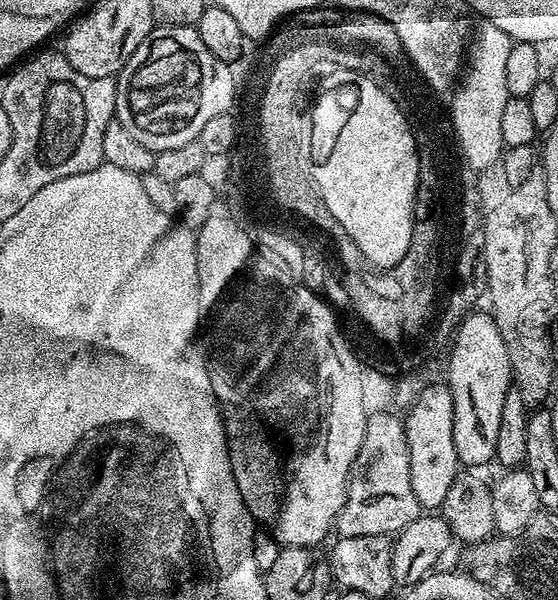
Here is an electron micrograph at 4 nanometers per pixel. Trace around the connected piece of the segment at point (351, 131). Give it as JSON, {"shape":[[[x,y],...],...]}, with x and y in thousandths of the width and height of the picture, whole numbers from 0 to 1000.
{"shape":[[[672,130],[624,135],[627,188],[599,245],[570,252],[559,283],[584,345],[674,448],[703,447],[735,415],[751,308],[746,232],[720,182]]]}

